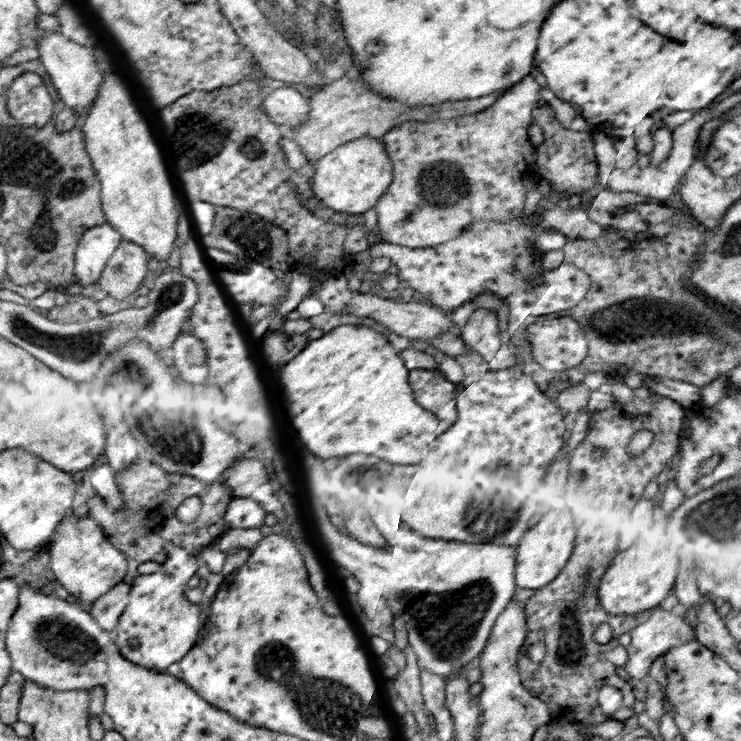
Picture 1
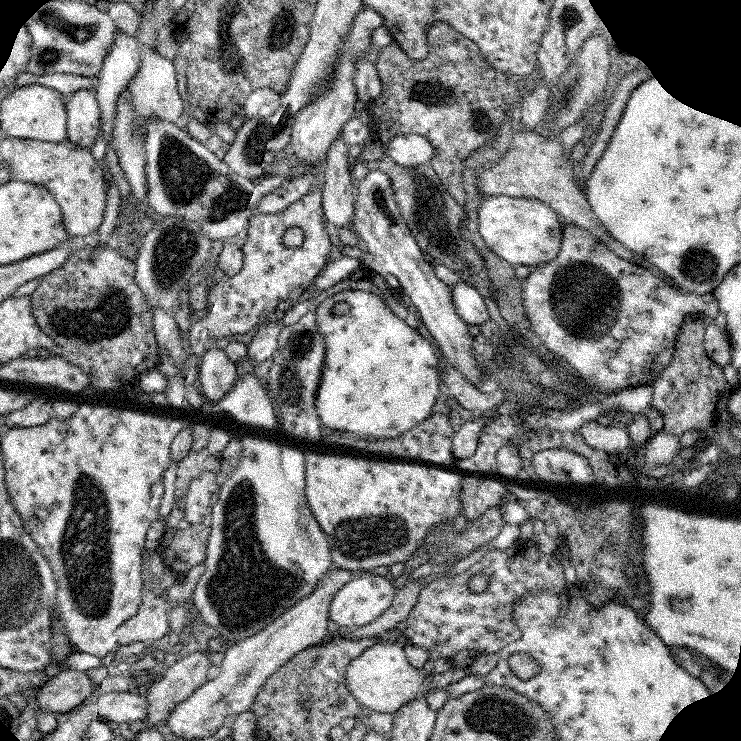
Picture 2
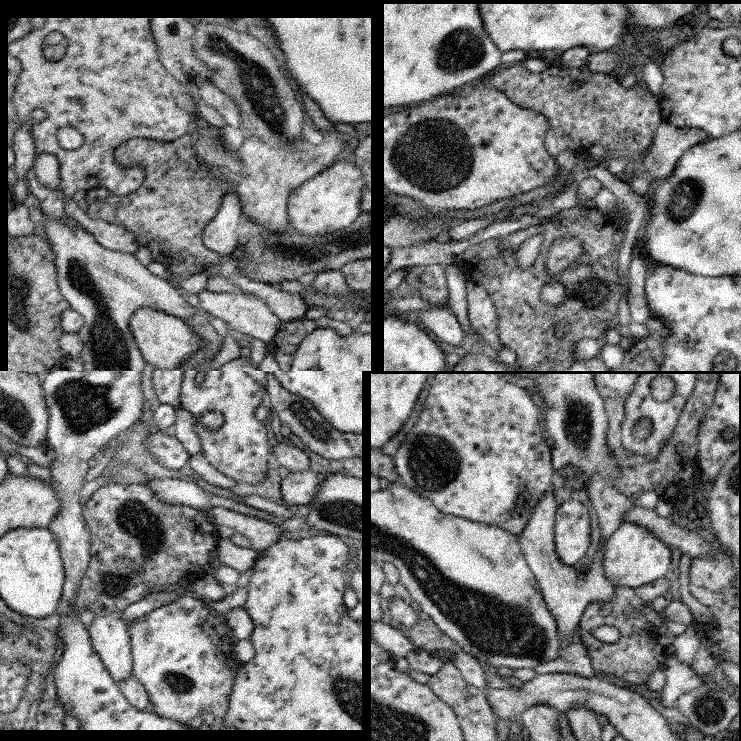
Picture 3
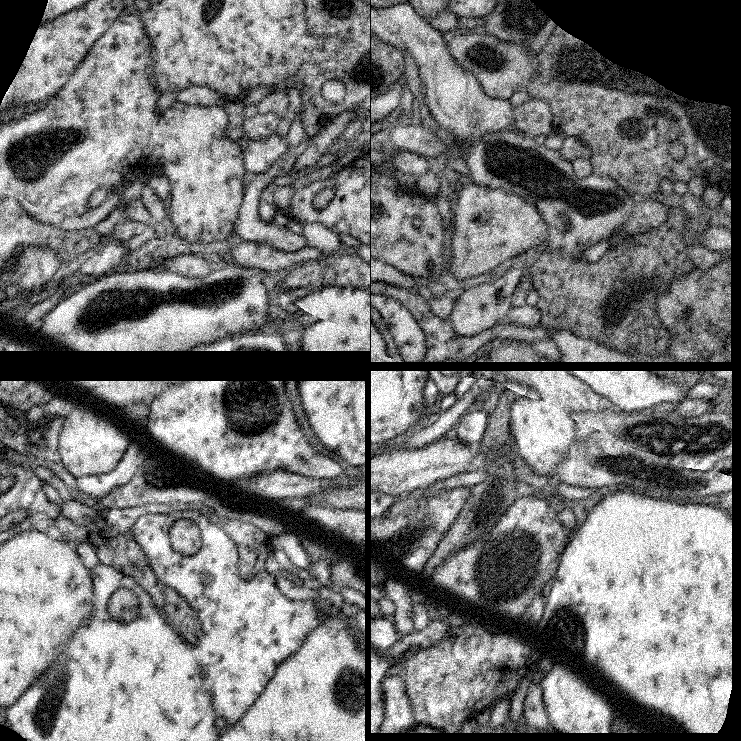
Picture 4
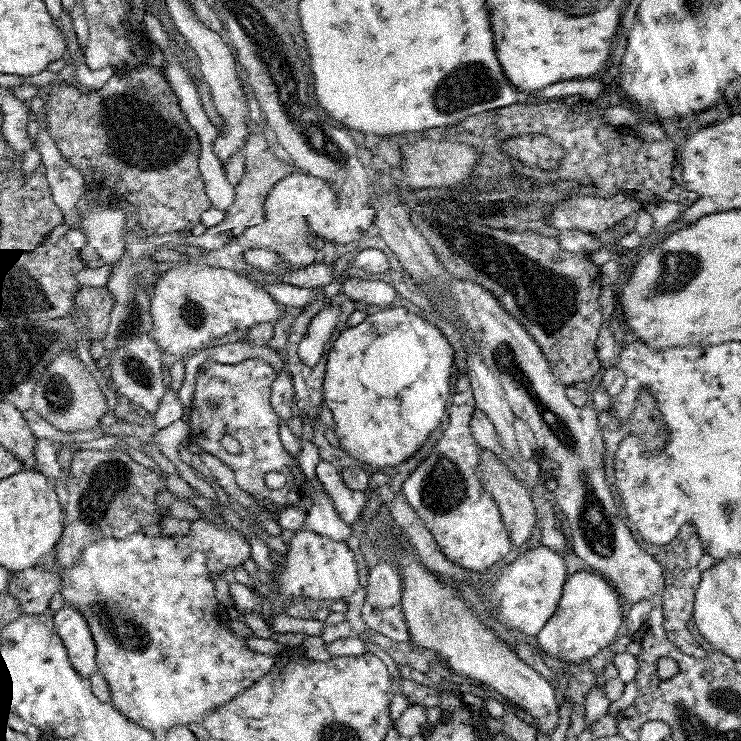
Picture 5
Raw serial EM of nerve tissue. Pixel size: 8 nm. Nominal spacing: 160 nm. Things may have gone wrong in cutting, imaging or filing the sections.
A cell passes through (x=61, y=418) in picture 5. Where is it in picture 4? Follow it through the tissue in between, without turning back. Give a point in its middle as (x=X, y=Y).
(x=500, y=70)

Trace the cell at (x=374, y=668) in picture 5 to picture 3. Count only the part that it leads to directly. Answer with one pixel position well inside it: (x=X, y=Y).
(x=319, y=677)

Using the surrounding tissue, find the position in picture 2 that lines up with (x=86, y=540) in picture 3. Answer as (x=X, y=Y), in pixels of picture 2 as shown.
(x=64, y=263)

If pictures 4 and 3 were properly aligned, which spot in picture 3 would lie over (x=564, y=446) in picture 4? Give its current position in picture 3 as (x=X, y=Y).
(x=309, y=196)

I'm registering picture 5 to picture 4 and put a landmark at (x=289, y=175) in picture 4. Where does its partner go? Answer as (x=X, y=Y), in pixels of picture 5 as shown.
(x=254, y=500)

